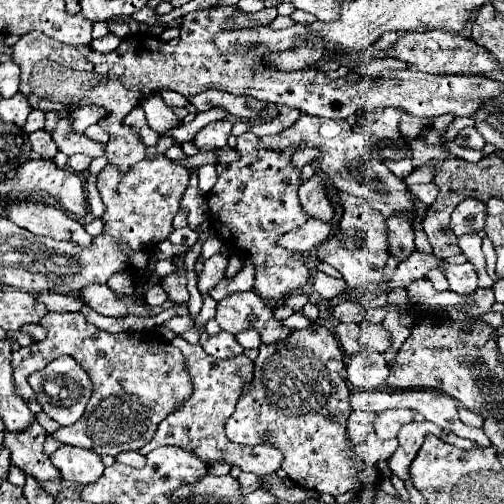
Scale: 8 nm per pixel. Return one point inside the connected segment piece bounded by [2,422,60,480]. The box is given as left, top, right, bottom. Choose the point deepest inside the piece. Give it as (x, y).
(26, 453)

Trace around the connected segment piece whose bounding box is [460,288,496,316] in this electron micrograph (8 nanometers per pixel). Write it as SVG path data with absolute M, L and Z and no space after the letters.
M480 288L474 292L474 306L472 304L466 304L466 306L460 306L462 312L466 312L468 316L480 316L484 312L490 312L492 310L492 304L496 302L494 300L494 294L492 294L492 288Z

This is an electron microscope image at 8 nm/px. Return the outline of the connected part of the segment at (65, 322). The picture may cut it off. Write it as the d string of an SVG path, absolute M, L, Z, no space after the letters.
M48 312L40 320L40 326L48 330L42 342L12 353L11 366L18 394L20 384L26 384L28 374L44 368L56 358L56 354L70 354L92 380L92 396L82 418L76 424L58 428L50 434L62 444L88 448L100 456L138 450L152 440L158 424L192 396L192 380L184 366L184 354L170 342L164 344L162 336L156 332L108 334L88 324L80 312Z

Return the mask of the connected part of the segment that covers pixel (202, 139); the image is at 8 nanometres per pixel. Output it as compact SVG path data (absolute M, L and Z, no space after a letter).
M216 120L212 124L208 124L206 128L202 128L196 138L192 140L192 144L200 150L200 152L208 152L214 148L220 148L228 142L232 130L232 122L230 120Z

